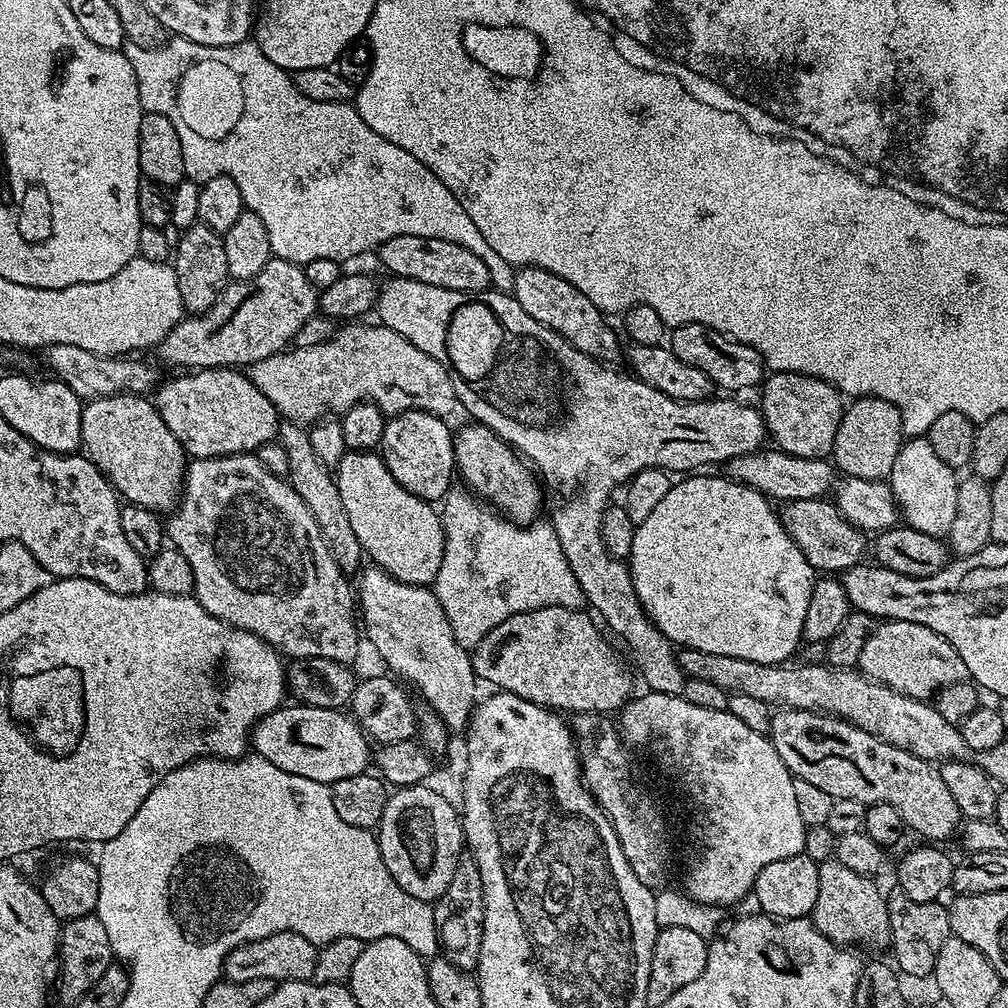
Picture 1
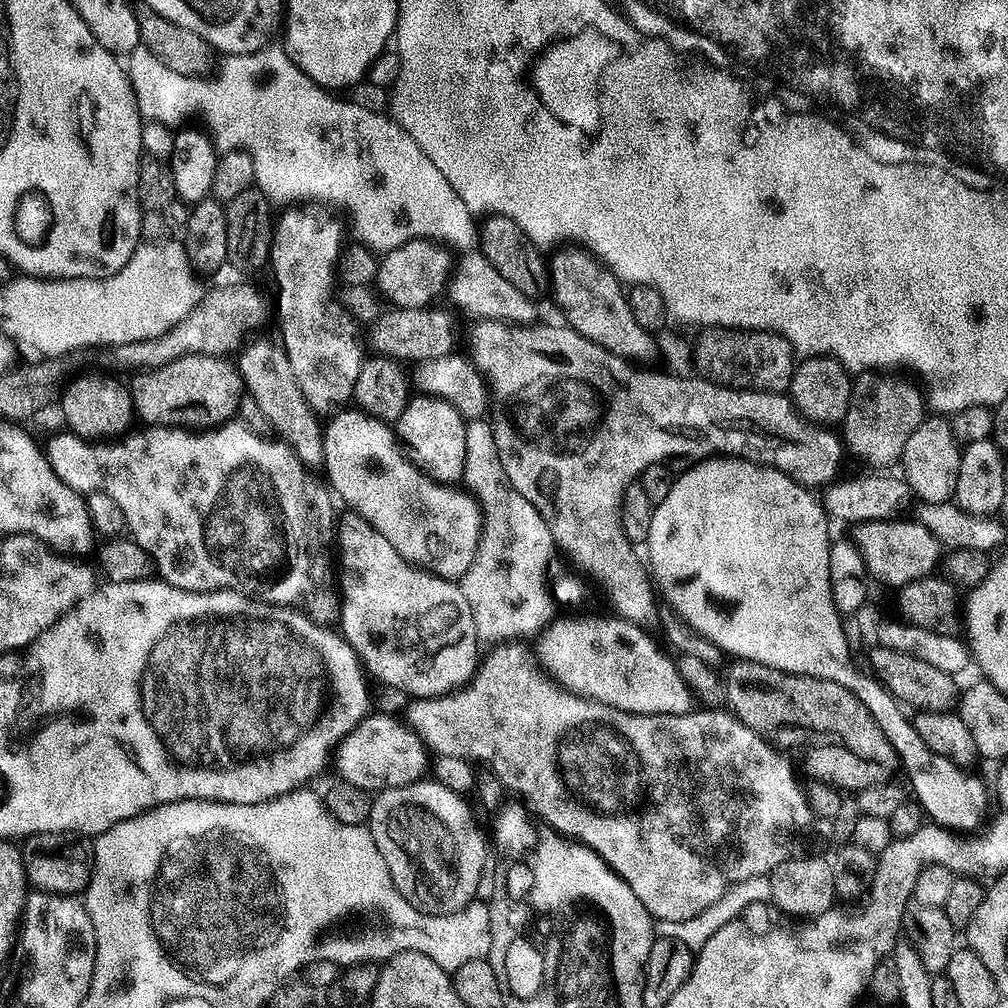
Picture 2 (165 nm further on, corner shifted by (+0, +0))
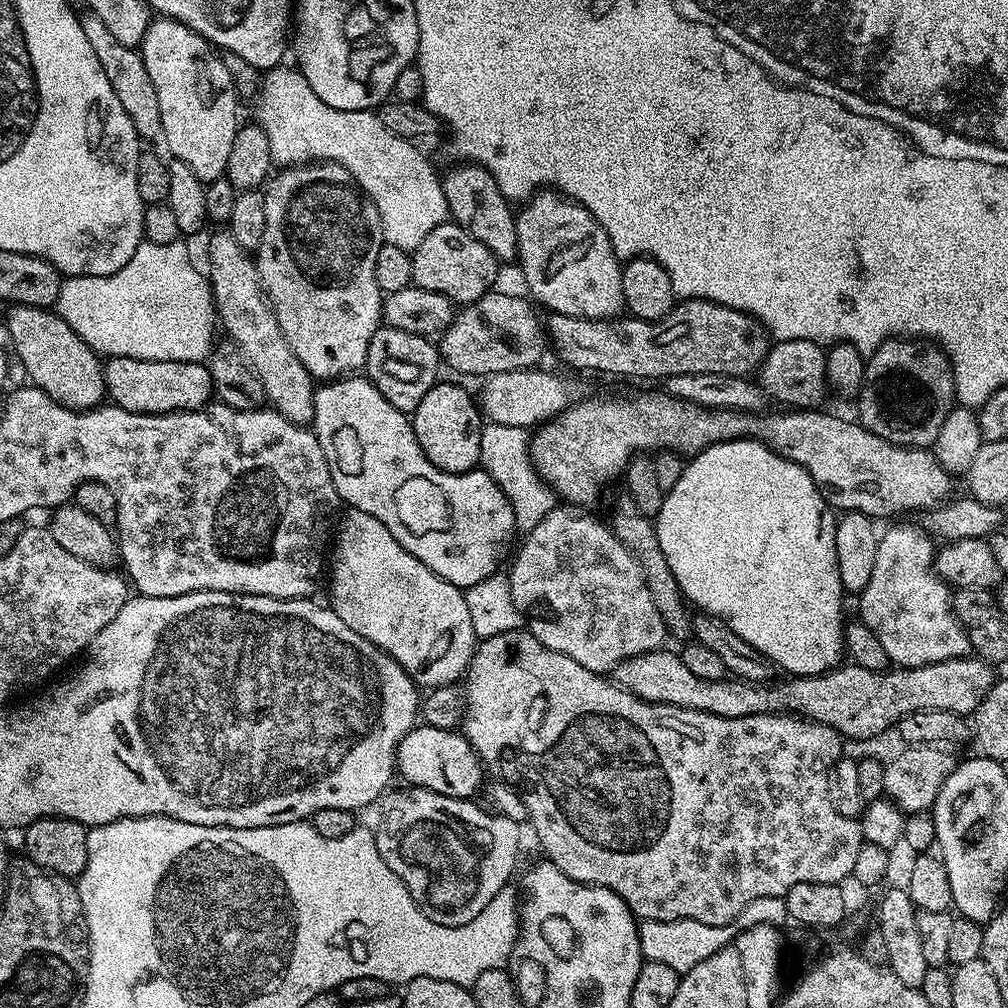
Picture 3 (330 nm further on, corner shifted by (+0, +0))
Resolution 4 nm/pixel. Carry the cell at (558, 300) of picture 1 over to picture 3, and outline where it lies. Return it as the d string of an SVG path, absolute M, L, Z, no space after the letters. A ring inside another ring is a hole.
M471 162L459 166L461 168L452 168L442 176L449 217L474 238L478 238L478 242L486 245L496 255L497 261L515 261L516 218L513 205L504 197L502 190L498 190L498 182L494 182L485 168Z

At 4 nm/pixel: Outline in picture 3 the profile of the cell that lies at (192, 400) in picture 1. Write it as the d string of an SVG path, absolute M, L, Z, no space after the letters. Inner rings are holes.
M125 356L107 357L104 364L106 396L127 412L157 416L163 412L195 412L213 399L212 373L207 363L162 362Z

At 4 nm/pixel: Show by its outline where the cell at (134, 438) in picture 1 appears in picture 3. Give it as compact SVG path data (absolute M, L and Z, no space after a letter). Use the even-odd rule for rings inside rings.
M13 304L7 310L9 311L8 312L8 336L9 336L10 339L12 339L12 348L13 348L13 349L11 348L11 351L14 353L14 356L15 356L14 351L16 351L16 356L17 356L18 359L20 359L20 364L21 364L22 367L24 367L25 374L28 375L30 379L32 379L32 380L29 380L29 381L31 381L31 383L33 385L35 385L35 387L41 388L41 390L43 390L46 393L46 395L50 399L52 399L54 402L58 402L59 404L61 404L62 406L66 406L67 408L73 408L74 411L76 411L76 412L87 412L88 409L99 408L99 407L101 407L101 405L103 405L105 403L106 389L104 387L104 364L102 363L101 357L98 355L98 353L96 353L96 351L94 351L94 349L92 347L89 346L89 344L87 344L86 342L82 342L82 338L78 338L78 334L74 334L70 330L70 326L68 325L68 323L66 323L65 320L62 319L60 317L60 315L55 310L53 310L52 308L35 308L34 306L26 306L25 304Z

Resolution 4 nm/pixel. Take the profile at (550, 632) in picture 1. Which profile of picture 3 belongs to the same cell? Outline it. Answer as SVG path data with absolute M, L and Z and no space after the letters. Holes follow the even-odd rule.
M657 650L635 656L623 662L614 670L615 683L626 691L632 692L638 698L648 700L651 704L673 704L686 710L695 712L709 712L722 718L746 718L747 716L767 716L769 714L795 714L800 718L807 718L818 724L829 724L841 737L852 740L872 740L883 734L887 728L895 729L902 718L915 712L929 712L930 710L946 710L962 717L975 713L976 708L986 698L994 683L993 665L987 660L969 654L950 658L942 662L934 662L917 668L893 667L891 670L879 672L866 670L862 666L848 662L843 666L832 668L817 676L794 676L784 678L781 684L773 682L749 682L739 678L725 678L706 682L696 677L675 651Z

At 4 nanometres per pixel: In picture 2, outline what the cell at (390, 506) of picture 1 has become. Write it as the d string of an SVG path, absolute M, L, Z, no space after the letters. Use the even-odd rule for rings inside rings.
M341 410L323 425L324 430L324 467L323 475L328 475L327 483L337 497L348 503L347 507L366 518L404 560L433 572L444 580L459 581L470 570L474 554L480 541L480 507L467 491L440 484L431 480L408 459L396 433L383 420L367 416L359 410Z

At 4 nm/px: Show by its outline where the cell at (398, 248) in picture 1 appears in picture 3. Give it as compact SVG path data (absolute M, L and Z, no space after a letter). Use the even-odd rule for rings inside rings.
M680 300L665 320L587 320L548 312L546 336L551 347L553 344L557 354L572 368L581 368L584 372L609 372L612 376L633 376L636 380L660 382L667 381L669 376L690 374L722 374L748 378L759 369L770 347L770 333L755 316L739 312L730 306L715 304L712 300Z

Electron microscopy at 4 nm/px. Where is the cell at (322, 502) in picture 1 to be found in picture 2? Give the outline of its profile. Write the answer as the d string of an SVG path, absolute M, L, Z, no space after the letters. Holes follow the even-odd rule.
M255 340L247 343L238 353L238 367L244 380L245 393L256 403L258 410L262 410L266 418L270 418L273 433L292 449L292 453L304 463L305 468L323 469L322 420L310 410L306 398L302 398L302 390L298 390L298 382L294 378L294 370L290 370L288 353L279 343L271 344L268 340Z

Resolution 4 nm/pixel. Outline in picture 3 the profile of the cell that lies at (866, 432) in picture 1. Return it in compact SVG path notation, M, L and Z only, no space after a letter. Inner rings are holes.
M893 338L890 340L885 340L881 344L878 351L871 353L867 357L866 363L864 365L864 379L861 380L858 389L858 397L860 396L860 401L857 402L856 408L860 411L860 416L858 416L858 423L860 423L864 429L866 429L870 434L874 434L878 438L882 438L886 442L891 444L897 444L903 448L927 448L931 449L936 443L938 438L938 430L942 430L942 422L946 422L946 418L952 413L954 405L957 403L956 398L956 383L954 382L954 374L952 373L952 364L948 361L948 357L944 354L944 349L940 347L939 344L935 342L929 342L924 338Z

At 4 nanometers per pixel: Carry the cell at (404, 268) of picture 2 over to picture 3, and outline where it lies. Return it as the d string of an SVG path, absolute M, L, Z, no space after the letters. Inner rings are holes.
M445 222L434 226L422 246L418 246L412 257L412 284L422 290L434 290L452 300L453 305L473 304L493 287L496 280L498 261L486 245L470 235L465 228L455 222Z

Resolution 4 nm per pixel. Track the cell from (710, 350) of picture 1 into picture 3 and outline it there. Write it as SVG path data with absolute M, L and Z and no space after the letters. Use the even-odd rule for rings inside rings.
M781 340L769 347L768 355L758 369L758 383L760 389L773 401L778 400L779 405L787 406L792 410L816 410L821 407L824 395L830 392L828 375L826 374L826 352L821 345L812 340Z

